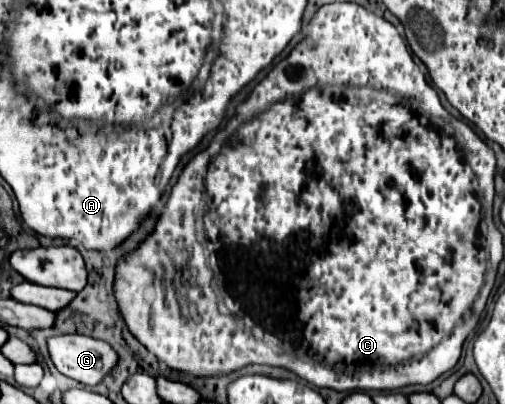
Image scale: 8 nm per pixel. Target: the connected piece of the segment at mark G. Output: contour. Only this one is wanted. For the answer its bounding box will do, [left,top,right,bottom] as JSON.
[47,335,115,385]

